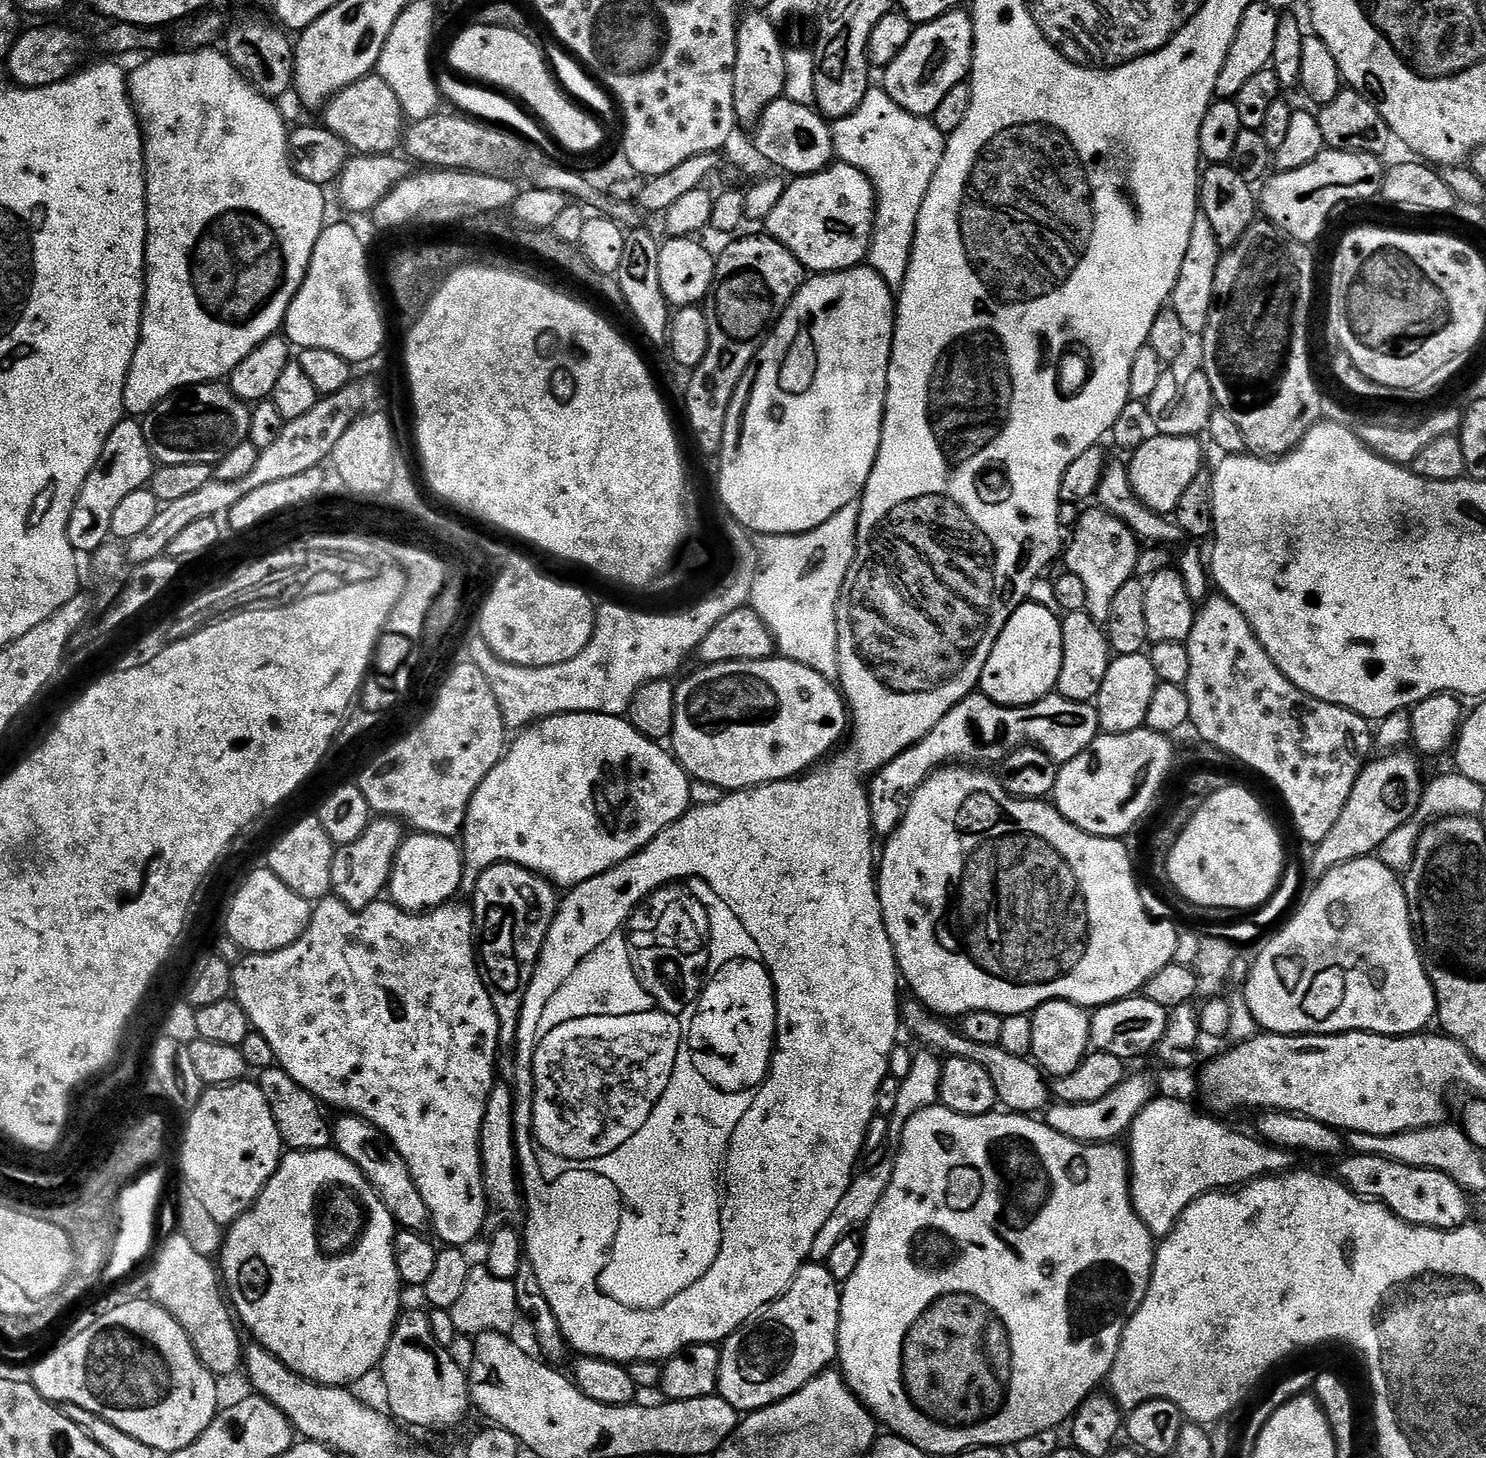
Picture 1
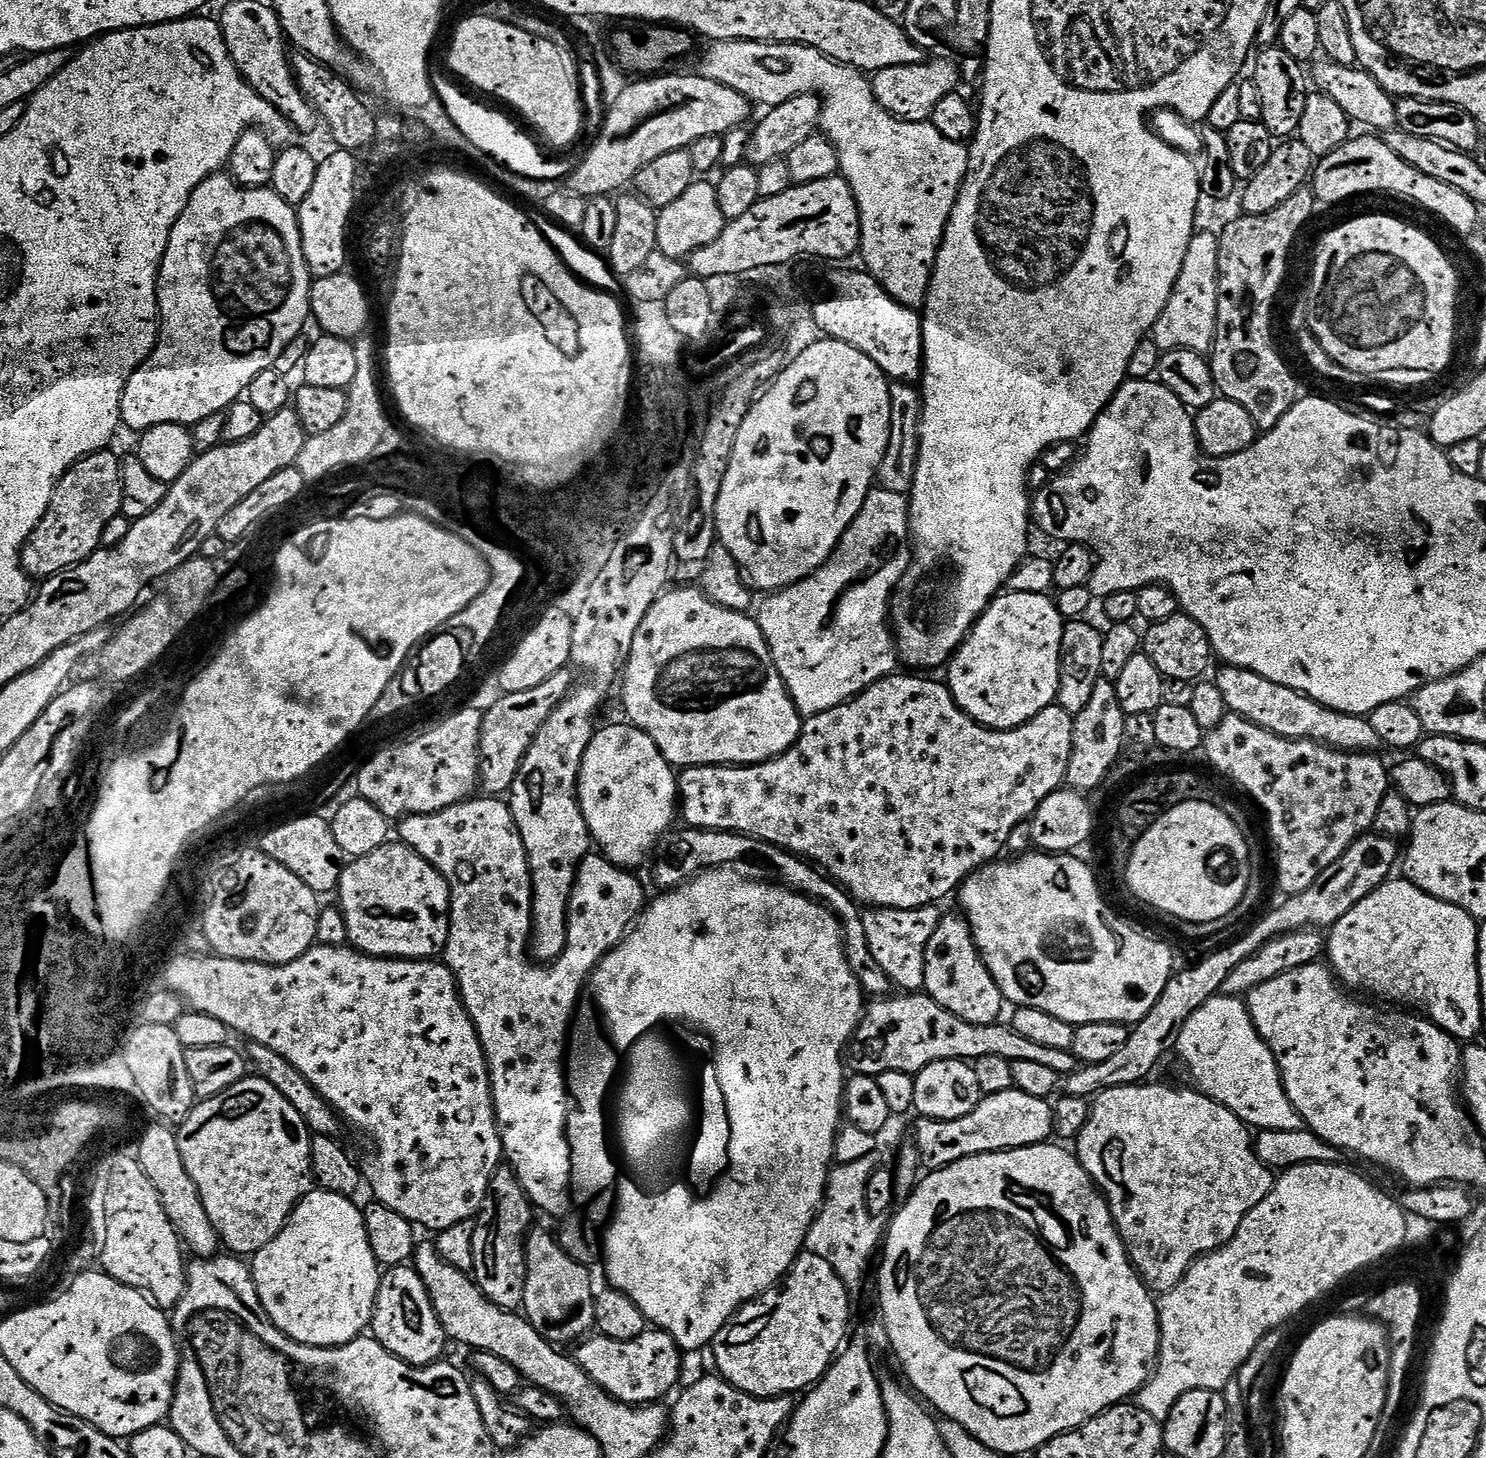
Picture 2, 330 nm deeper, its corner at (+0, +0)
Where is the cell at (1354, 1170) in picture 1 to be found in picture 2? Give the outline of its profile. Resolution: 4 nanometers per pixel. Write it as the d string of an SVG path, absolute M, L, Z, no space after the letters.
M1152 1083L1105 1088L1099 1096L1095 1097L1091 1105L1086 1126L1080 1137L1074 1141L1074 1152L1080 1165L1086 1169L1097 1188L1104 1193L1108 1207L1112 1209L1112 1220L1120 1231L1120 1241L1128 1251L1128 1258L1132 1261L1133 1268L1153 1293L1163 1294L1174 1286L1178 1286L1178 1282L1182 1282L1186 1270L1195 1260L1208 1252L1218 1250L1234 1238L1238 1226L1242 1226L1242 1218L1246 1218L1246 1214L1250 1214L1250 1210L1254 1210L1254 1206L1258 1206L1258 1202L1262 1202L1270 1194L1274 1183L1274 1172L1258 1158L1254 1147L1254 1136L1249 1125L1242 1123L1230 1110L1226 1110L1226 1106L1222 1106L1217 1100L1211 1100L1192 1086L1171 1088L1168 1084Z

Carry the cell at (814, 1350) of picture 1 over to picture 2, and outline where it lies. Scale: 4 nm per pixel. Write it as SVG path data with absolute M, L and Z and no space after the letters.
M801 1251L775 1291L764 1292L745 1304L728 1319L722 1330L718 1330L710 1345L710 1353L716 1359L715 1371L738 1390L758 1398L771 1400L777 1396L803 1393L828 1371L849 1335L848 1315L852 1308L848 1305L848 1296L849 1288L838 1274L834 1274L834 1266L830 1266L826 1258Z

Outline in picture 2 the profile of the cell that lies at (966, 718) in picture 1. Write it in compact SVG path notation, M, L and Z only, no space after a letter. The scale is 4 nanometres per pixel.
M920 674L900 675L884 676L865 692L853 696L847 704L839 704L834 706L834 710L807 717L803 721L799 738L783 756L775 756L763 764L699 764L683 769L678 776L678 812L683 823L689 828L740 832L743 836L765 840L767 844L777 844L823 870L837 884L847 889L853 900L864 906L914 910L939 905L940 900L959 889L971 872L993 863L1007 849L1014 826L1031 821L1041 802L1065 783L1072 753L1074 716L1054 703L1017 728L985 728L960 709L947 683L923 680Z

